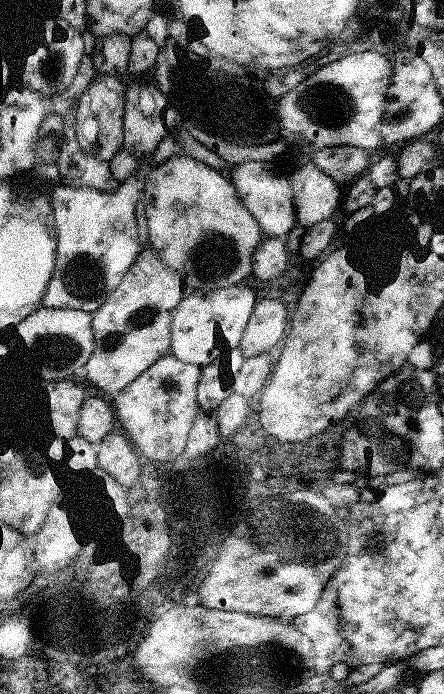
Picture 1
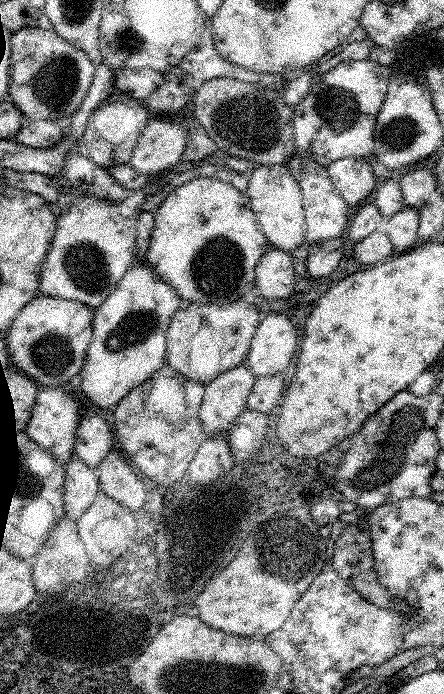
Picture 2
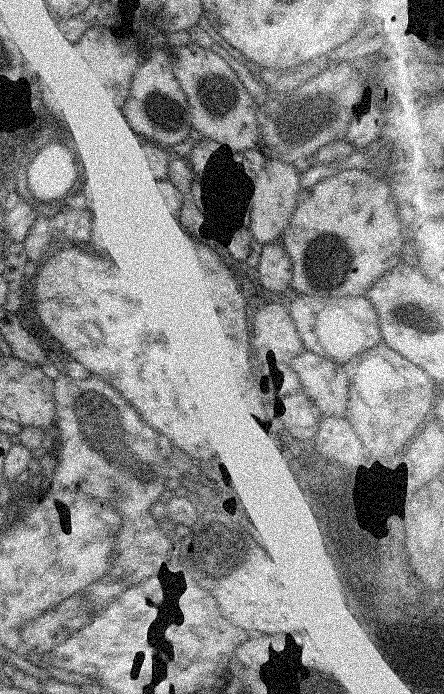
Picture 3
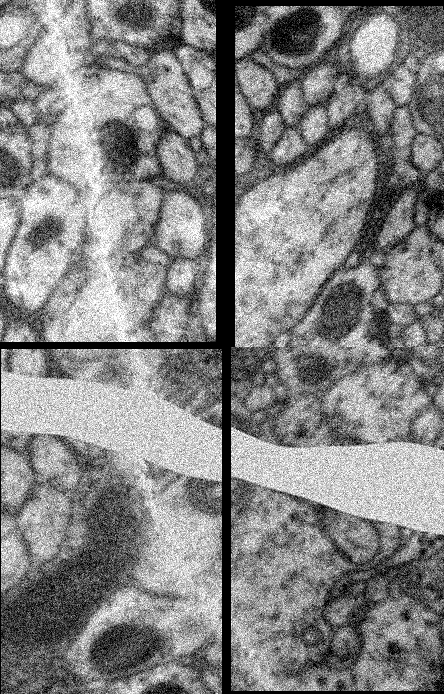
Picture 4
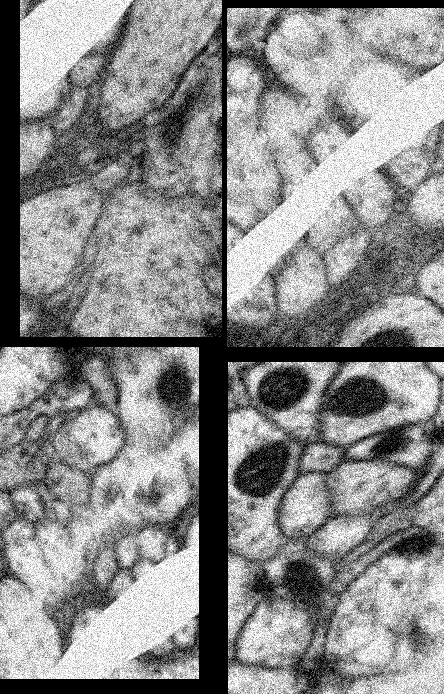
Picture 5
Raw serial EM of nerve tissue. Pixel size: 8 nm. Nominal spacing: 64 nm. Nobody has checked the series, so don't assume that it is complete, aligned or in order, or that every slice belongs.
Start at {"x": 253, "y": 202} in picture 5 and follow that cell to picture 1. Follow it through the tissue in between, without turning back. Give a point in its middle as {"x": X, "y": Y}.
{"x": 35, "y": 461}

